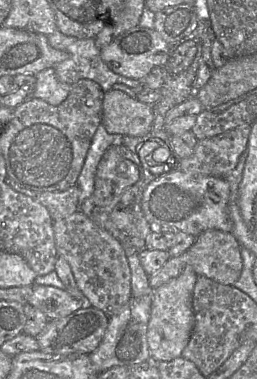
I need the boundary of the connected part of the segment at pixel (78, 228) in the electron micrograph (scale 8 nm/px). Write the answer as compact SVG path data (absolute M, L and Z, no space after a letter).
M80 210L54 221L54 235L57 254L70 265L89 306L102 310L109 317L118 314L132 299L131 270L120 241Z

